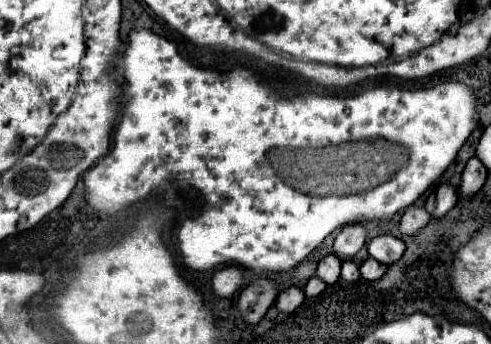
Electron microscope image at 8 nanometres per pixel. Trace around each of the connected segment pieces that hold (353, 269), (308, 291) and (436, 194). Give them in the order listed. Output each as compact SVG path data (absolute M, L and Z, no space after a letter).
M342 261L342 279L352 281L352 283L360 279L360 269L354 261Z
M312 277L302 291L304 291L306 297L318 297L324 289L326 289L326 283L322 279L318 279L318 277Z
M440 185L438 189L434 189L428 199L426 199L426 211L430 213L430 217L444 217L454 205L458 203L458 193L452 185Z

